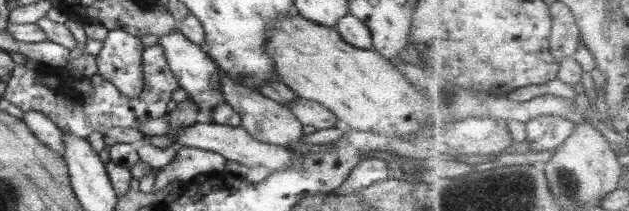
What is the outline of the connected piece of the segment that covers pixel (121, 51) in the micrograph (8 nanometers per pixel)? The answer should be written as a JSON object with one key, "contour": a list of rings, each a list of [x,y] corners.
{"contour":[[[120,29],[111,30],[102,40],[101,51],[96,55],[99,74],[104,76],[105,80],[109,80],[109,83],[113,84],[125,97],[139,97],[143,93],[145,84],[142,72],[142,53],[144,48],[141,38]]]}

